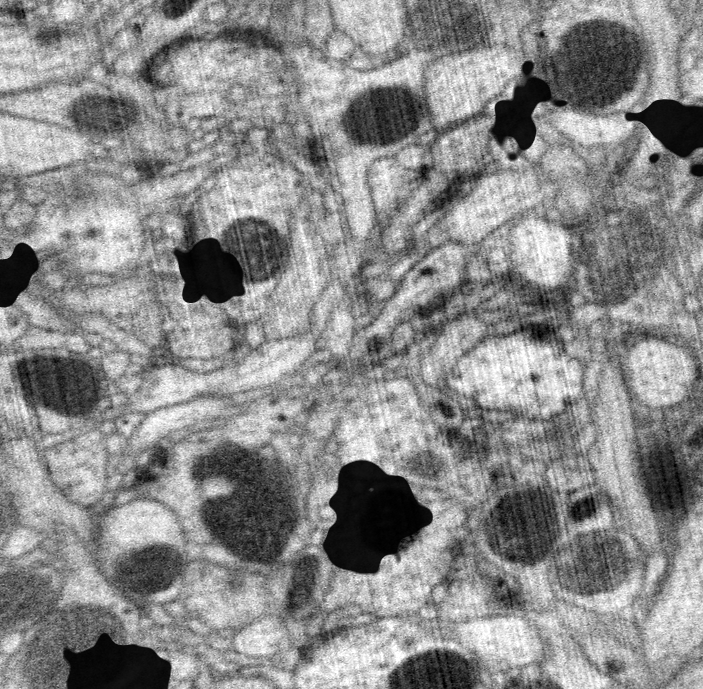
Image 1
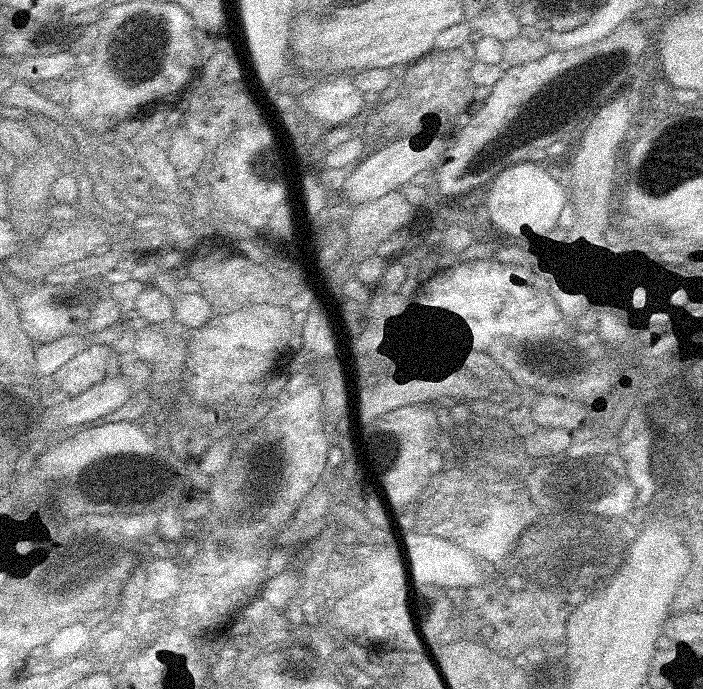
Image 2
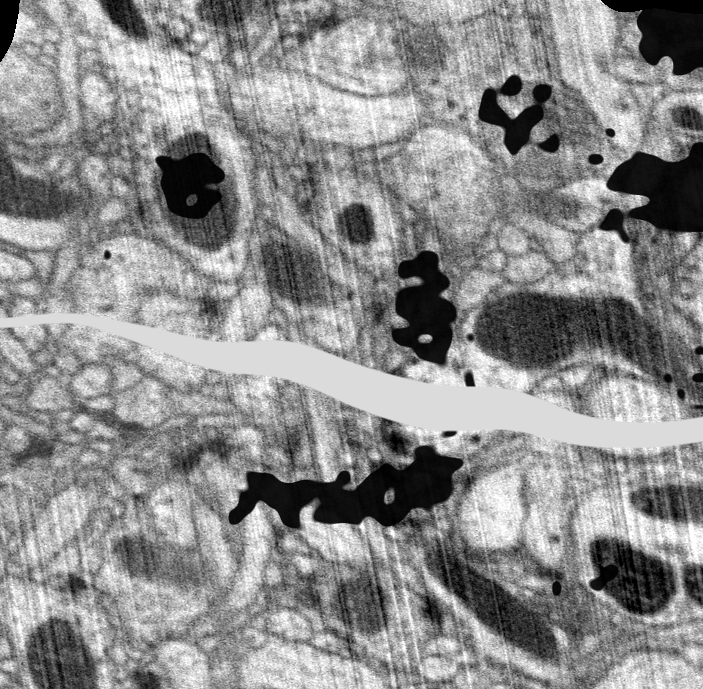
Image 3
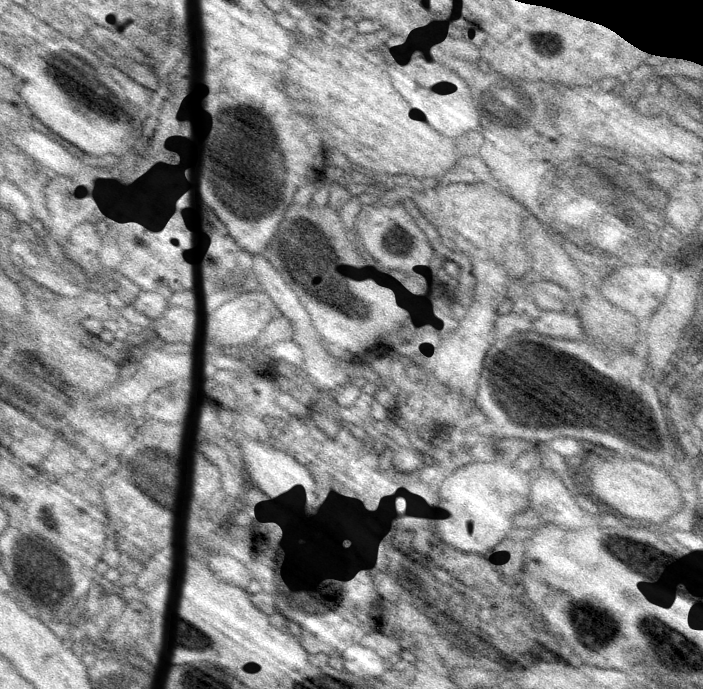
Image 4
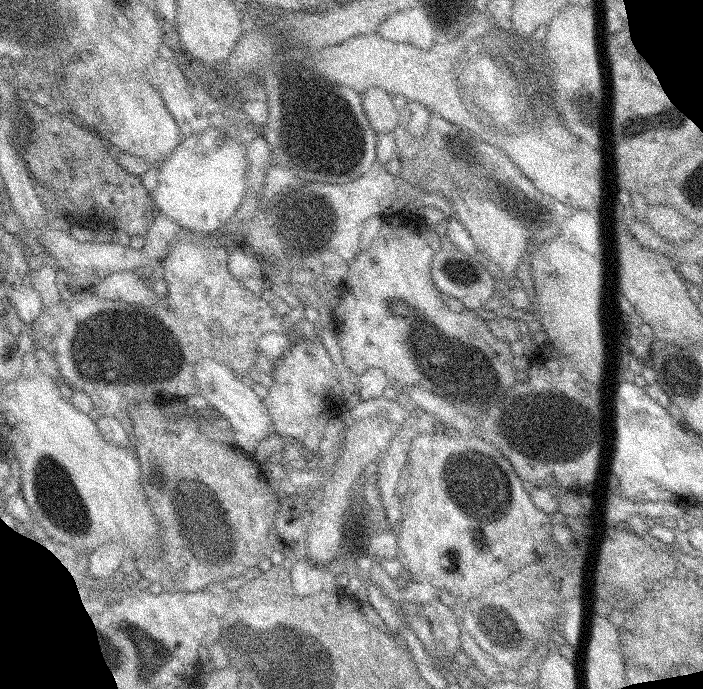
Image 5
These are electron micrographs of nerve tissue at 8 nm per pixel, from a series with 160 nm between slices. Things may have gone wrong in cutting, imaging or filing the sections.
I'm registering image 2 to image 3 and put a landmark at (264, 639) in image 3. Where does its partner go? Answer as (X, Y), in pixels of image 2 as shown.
(306, 82)

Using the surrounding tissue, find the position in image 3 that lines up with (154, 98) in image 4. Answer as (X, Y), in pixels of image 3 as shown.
(56, 175)

